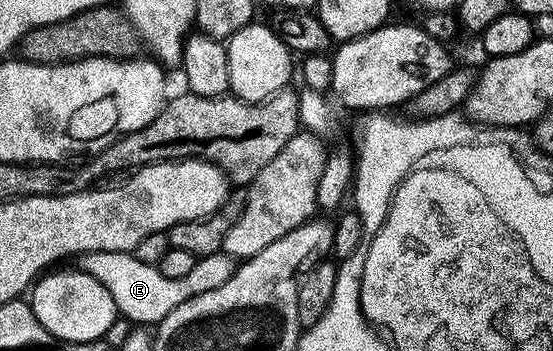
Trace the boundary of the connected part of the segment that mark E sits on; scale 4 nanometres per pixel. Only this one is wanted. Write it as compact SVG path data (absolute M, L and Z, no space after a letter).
M119 251L83 253L76 258L75 265L94 277L98 283L103 283L103 287L107 287L111 299L115 299L118 314L124 320L137 327L153 327L158 321L171 315L171 311L179 307L179 303L187 303L187 299L203 295L203 291L215 291L222 283L227 283L227 279L231 279L233 274L235 261L222 252L207 255L198 259L195 267L191 267L191 271L180 279L167 279L167 275L159 272L156 265L139 263L133 253Z

